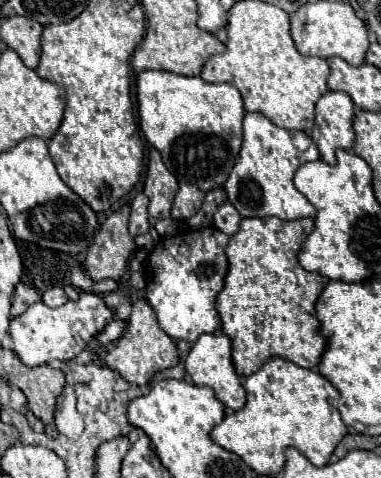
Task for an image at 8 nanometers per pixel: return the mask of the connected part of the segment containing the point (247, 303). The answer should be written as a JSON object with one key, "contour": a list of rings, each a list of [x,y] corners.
{"contour":[[[254,217],[242,219],[238,233],[230,237],[226,249],[230,267],[224,289],[220,291],[216,301],[216,309],[222,319],[222,331],[232,339],[232,359],[240,377],[256,373],[272,357],[282,357],[308,369],[320,363],[320,357],[326,349],[326,337],[320,335],[320,321],[316,319],[314,305],[326,285],[326,279],[320,273],[310,273],[302,269],[298,263],[298,251],[304,245],[306,237],[312,233],[312,229],[312,219],[282,221],[278,217]]]}

